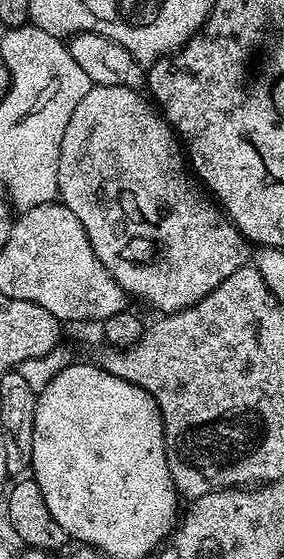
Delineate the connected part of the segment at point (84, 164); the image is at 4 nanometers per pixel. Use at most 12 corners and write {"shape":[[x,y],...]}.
{"shape":[[95,85],[57,193],[126,296],[195,306],[250,262],[141,91]]}

